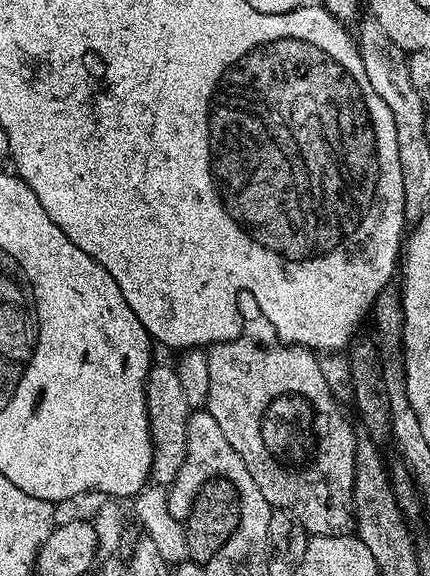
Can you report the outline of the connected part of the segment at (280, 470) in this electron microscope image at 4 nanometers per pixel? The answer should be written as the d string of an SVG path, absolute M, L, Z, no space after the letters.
M241 335L234 341L221 341L213 344L207 350L208 370L210 371L210 395L206 406L207 413L214 415L214 420L218 422L218 427L222 427L222 435L226 435L230 447L234 447L234 451L238 451L238 455L242 455L242 459L246 463L246 471L250 471L254 483L258 483L258 488L261 489L262 495L266 495L266 499L271 503L273 510L281 509L289 513L313 537L343 537L351 534L354 529L352 492L354 491L354 479L356 478L358 433L352 430L347 415L340 410L341 402L332 394L330 383L326 383L326 378L322 376L320 357L313 350L305 349L303 345L287 343L255 345L254 342L247 341L246 337Z

